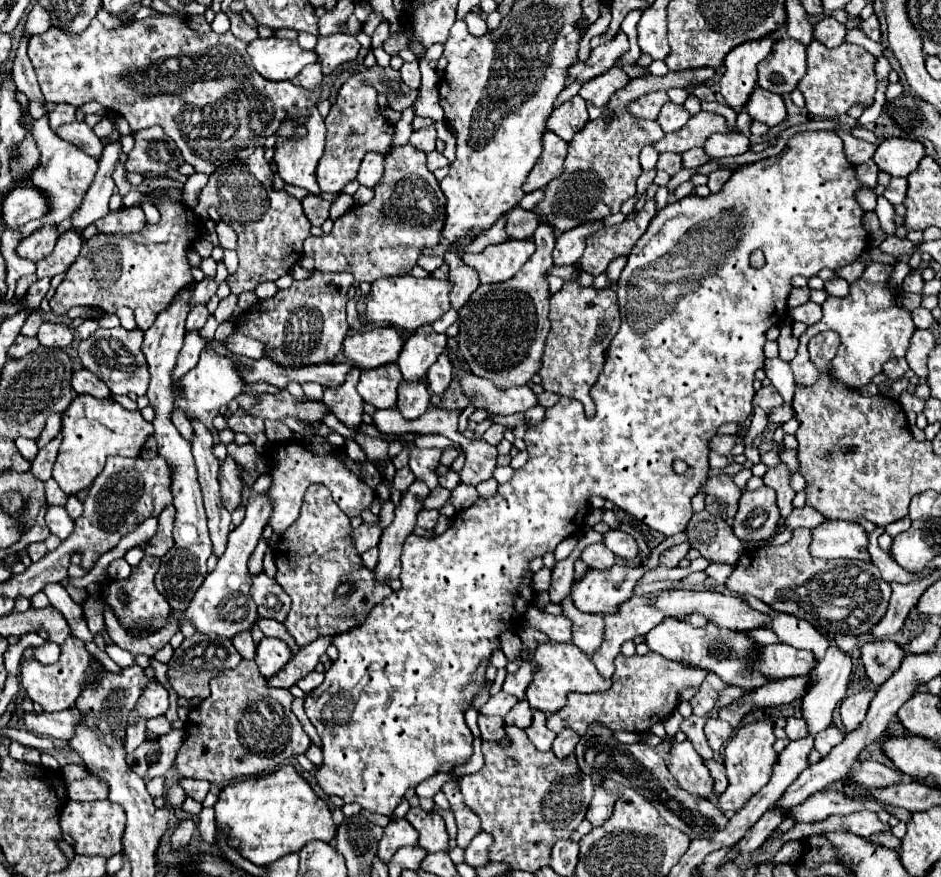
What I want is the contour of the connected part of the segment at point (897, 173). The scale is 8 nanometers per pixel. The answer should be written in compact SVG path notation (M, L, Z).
M891 137L877 147L873 161L881 171L889 173L891 177L907 177L909 173L917 171L923 157L925 147L919 141Z

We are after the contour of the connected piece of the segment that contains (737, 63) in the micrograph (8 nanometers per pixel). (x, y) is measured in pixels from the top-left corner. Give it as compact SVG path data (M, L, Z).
M763 37L759 41L743 43L731 51L725 59L725 73L719 81L721 97L725 105L735 113L741 113L751 91L757 83L757 65L771 53L775 37Z

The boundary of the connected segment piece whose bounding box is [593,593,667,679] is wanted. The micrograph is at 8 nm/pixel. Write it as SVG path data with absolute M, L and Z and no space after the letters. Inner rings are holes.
M655 593L633 595L627 603L619 607L615 615L603 615L605 619L605 639L601 649L593 655L593 663L601 677L609 679L613 675L613 659L619 655L621 645L639 635L647 635L655 625L663 623L667 615L653 607Z

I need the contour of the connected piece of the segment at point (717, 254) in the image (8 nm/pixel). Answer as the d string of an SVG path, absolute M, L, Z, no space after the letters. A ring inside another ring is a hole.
M803 131L791 139L789 147L779 157L761 159L761 161L751 163L743 169L737 169L729 177L729 181L723 185L721 193L715 193L715 195L711 193L709 197L689 195L689 197L677 199L675 203L669 203L667 207L657 211L647 233L639 239L639 243L631 251L627 265L625 265L625 269L617 281L617 307L621 313L621 327L619 327L617 335L613 337L611 347L607 351L603 366L605 369L599 375L597 383L593 385L593 391L591 391L595 407L597 407L595 417L589 419L579 401L559 397L559 401L545 411L543 421L535 427L529 427L525 437L523 437L523 441L527 445L527 453L529 453L527 463L523 467L519 467L507 483L499 485L493 499L479 499L469 509L457 511L451 527L443 535L427 539L427 537L419 537L419 535L411 533L405 539L405 545L402 548L401 574L399 576L402 583L401 589L391 593L381 605L377 605L369 613L369 617L363 625L359 625L359 627L355 627L343 635L337 635L333 639L333 645L339 649L339 657L327 669L325 681L305 699L305 711L311 719L311 723L315 725L317 733L323 739L325 763L315 773L315 779L319 781L319 785L323 787L323 791L327 795L337 795L345 803L359 803L363 809L391 817L395 807L401 803L407 789L417 787L421 781L425 781L427 777L431 777L433 773L443 769L443 765L463 765L469 761L469 757L473 753L473 747L471 747L473 735L465 723L465 711L471 707L475 695L481 693L481 689L487 685L485 667L489 665L493 651L501 649L499 637L505 631L509 631L513 623L521 623L525 613L527 613L527 607L533 605L535 589L531 587L533 585L533 571L529 569L529 561L535 557L543 557L547 551L553 553L555 547L565 537L575 535L583 527L585 515L589 511L589 499L593 495L605 497L607 501L615 503L619 509L627 511L629 515L643 521L645 525L649 525L651 529L659 531L665 537L671 537L675 533L685 531L685 527L693 515L691 499L701 491L703 483L707 483L707 479L709 479L709 469L711 469L709 467L709 441L711 441L711 437L717 433L719 425L729 423L729 421L735 421L741 425L753 411L751 401L755 395L755 391L753 391L755 371L763 369L763 363L765 363L765 355L763 355L765 331L769 327L781 325L781 321L787 313L787 295L791 291L791 279L795 275L803 275L807 279L817 277L819 271L825 267L827 269L841 269L841 267L853 263L855 259L859 259L859 255L863 253L863 247L865 249L871 247L871 235L865 231L863 221L861 221L863 209L855 197L855 193L863 187L865 185L861 181L857 181L855 167L847 161L847 157L843 153L843 141L839 139L839 135L835 131ZM755 249L761 249L765 253L767 263L763 269L753 269L749 265L749 255ZM675 459L683 459L689 465L689 469L683 475L677 475L673 471Z

